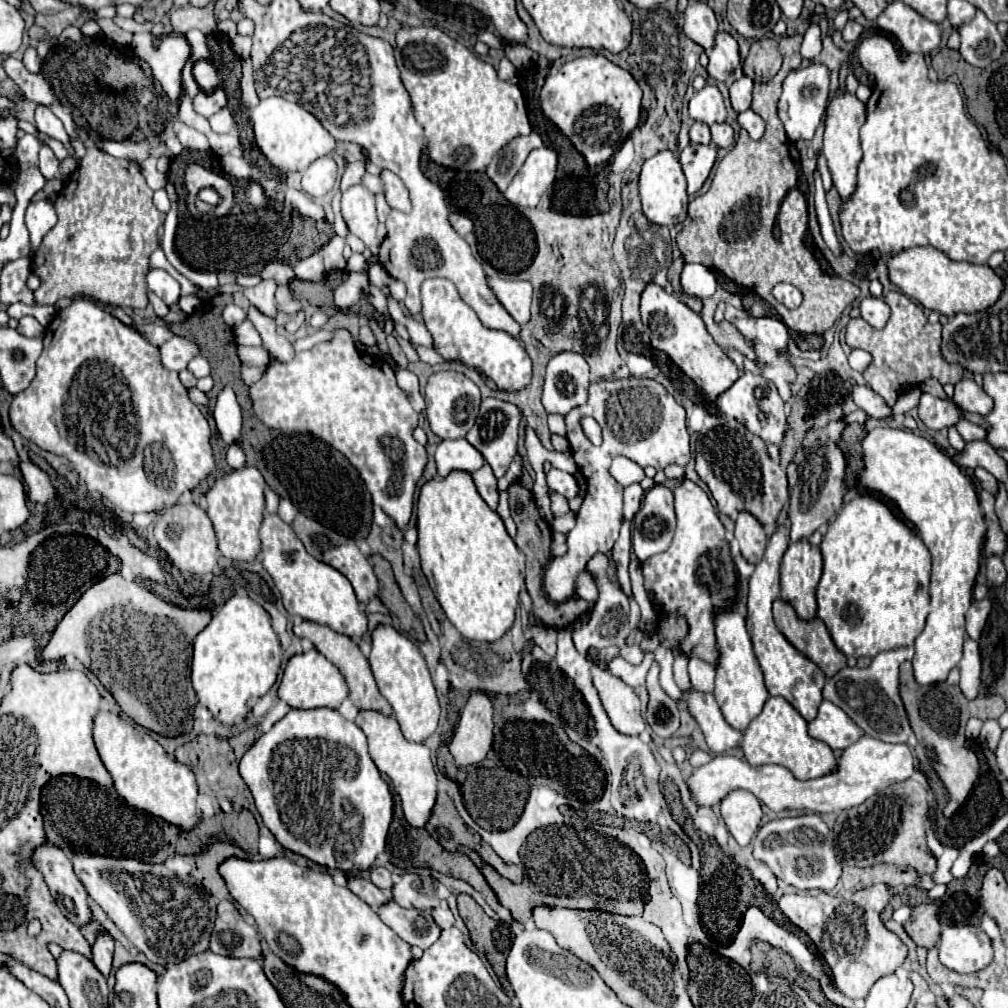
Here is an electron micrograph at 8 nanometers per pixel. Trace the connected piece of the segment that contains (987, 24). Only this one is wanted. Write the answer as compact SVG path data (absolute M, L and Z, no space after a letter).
M982 10L976 12L974 20L960 26L960 54L962 58L976 66L986 68L990 62L1002 56L1004 52L1004 38L996 30L996 24L990 22Z

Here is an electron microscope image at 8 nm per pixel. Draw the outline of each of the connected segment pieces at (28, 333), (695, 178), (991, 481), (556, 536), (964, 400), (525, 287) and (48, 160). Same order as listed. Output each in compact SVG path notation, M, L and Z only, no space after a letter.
M27 316L18 321L18 327L16 330L26 337L35 337L43 335L46 328L43 327L33 316Z
M688 146L680 154L680 164L688 180L688 194L696 194L702 184L706 182L712 166L716 162L716 148L714 146Z
M974 468L974 478L980 482L980 486L982 486L984 490L988 490L990 494L996 494L996 478L994 478L988 470L984 470L984 468Z
M553 533L550 548L552 556L563 556L567 552L566 536L560 533Z
M962 378L956 386L954 392L954 402L966 410L966 412L976 412L980 416L988 416L994 408L994 400L982 390L982 386L978 386L974 380Z
M488 278L490 288L496 292L500 304L510 312L518 324L530 320L530 302L532 302L532 284L526 280L502 280Z
M42 146L40 148L40 162L38 162L38 168L40 168L40 172L48 178L48 180L52 180L54 176L56 176L56 172L58 172L58 158L56 158L56 154L52 152L52 148L50 146Z

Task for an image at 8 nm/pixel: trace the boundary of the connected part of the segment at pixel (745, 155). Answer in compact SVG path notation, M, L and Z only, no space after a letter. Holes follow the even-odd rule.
M802 34L786 36L780 40L780 52L784 56L780 72L770 82L754 84L753 88L751 109L766 122L764 136L760 140L752 140L744 129L740 130L734 148L718 164L710 190L690 200L688 214L692 218L692 224L678 232L676 244L684 256L684 262L696 262L710 270L718 270L732 282L756 292L780 314L782 322L790 330L806 336L812 332L826 332L844 312L844 308L848 308L856 300L860 288L850 280L822 274L816 258L808 250L798 254L778 250L780 237L778 240L774 238L780 204L786 192L788 194L792 188L798 188L798 170L788 152L791 142L786 138L784 126L776 114L776 104L782 92L782 80L788 76L788 72L800 68L802 64L800 44ZM776 282L794 284L804 294L804 302L794 310L788 310L786 306L776 302L776 298L772 296L772 288Z

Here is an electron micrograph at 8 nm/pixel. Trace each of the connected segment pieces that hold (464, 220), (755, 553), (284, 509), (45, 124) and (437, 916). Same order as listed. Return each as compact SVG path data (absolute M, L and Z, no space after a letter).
M452 212L450 214L450 224L452 224L452 228L460 234L460 236L466 236L474 226L472 226L472 220L468 218L468 216L464 216L464 214L458 214L458 212Z
M742 510L738 514L738 520L736 520L736 540L740 544L740 552L742 556L752 562L752 564L758 564L764 556L764 550L766 550L766 544L768 544L768 536L764 532L764 526L746 510Z
M280 498L280 504L278 504L278 516L284 520L284 522L292 522L294 520L294 516L298 514L298 510L294 508L294 504L290 502L290 500L286 500L286 498Z
M36 104L36 128L46 132L48 136L64 142L66 146L70 146L70 138L62 126L62 122L58 120L58 116L44 104Z
M444 902L444 904L440 904L438 908L434 908L434 910L432 910L432 918L436 920L436 924L438 924L440 928L450 928L450 926L454 924L454 916L452 916L450 908L446 906L446 902Z

